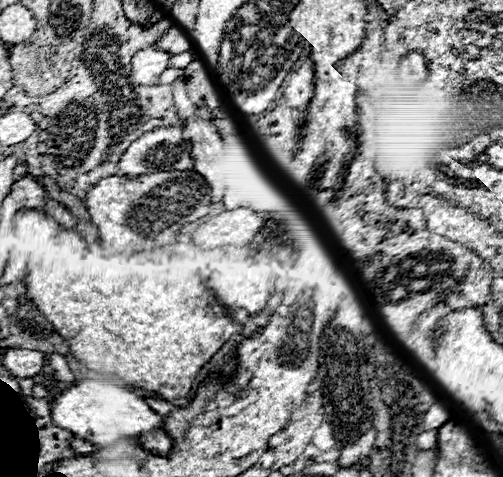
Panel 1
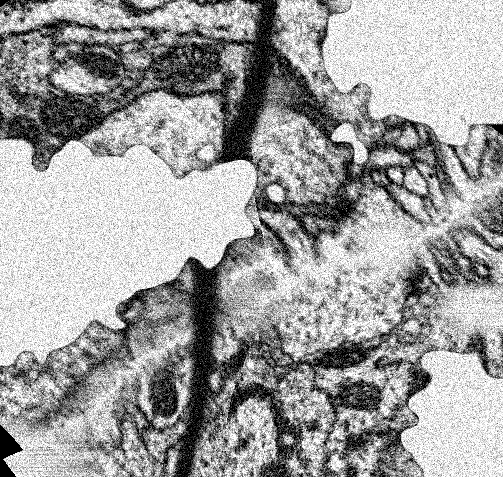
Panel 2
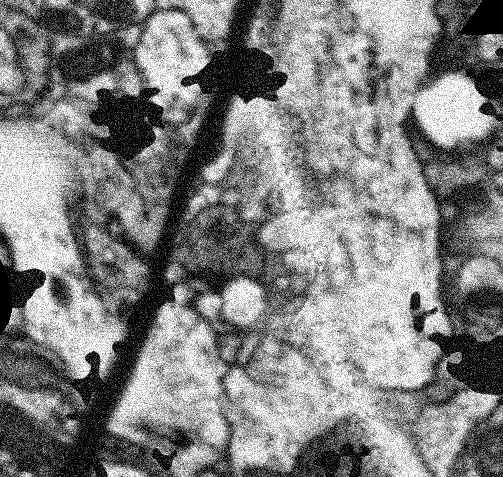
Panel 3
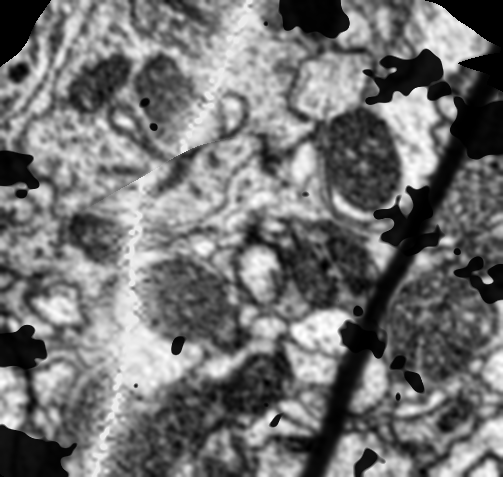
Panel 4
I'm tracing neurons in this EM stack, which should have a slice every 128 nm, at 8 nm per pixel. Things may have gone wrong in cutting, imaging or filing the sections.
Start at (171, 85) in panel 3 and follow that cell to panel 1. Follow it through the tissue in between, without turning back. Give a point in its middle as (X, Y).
(224, 433)

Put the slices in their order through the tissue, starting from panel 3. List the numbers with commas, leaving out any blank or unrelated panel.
3, 2, 4, 1

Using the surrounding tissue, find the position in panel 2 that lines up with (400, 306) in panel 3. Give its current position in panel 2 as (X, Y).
(174, 122)

